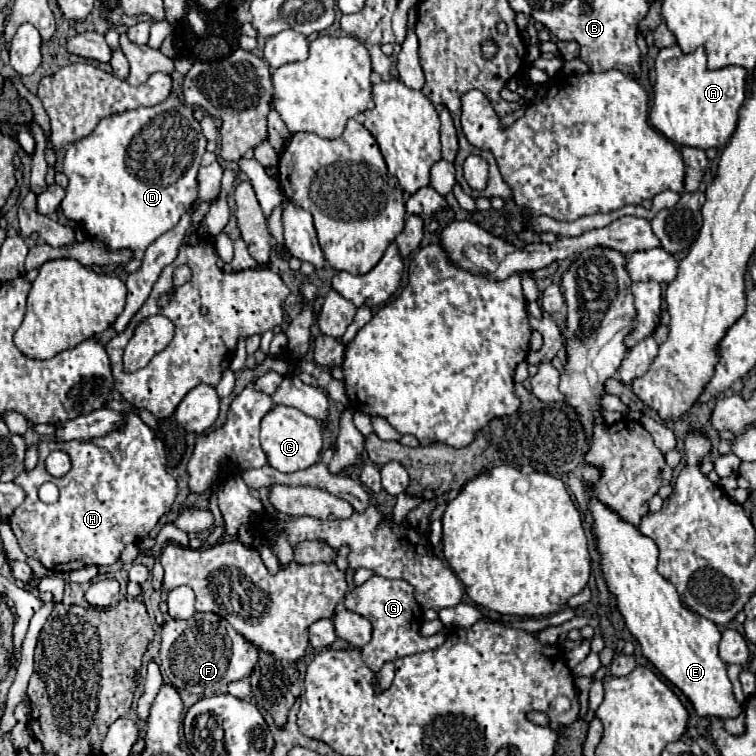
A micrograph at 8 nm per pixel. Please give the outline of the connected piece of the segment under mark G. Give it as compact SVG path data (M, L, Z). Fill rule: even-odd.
M373 575L369 581L365 581L363 585L355 587L353 591L349 591L345 595L345 607L349 611L369 619L373 625L371 641L365 647L359 647L359 651L361 651L365 665L375 673L375 691L377 693L385 691L377 681L377 673L381 671L381 667L385 663L397 661L399 657L405 657L411 653L437 649L443 643L441 637L439 639L437 637L423 637L419 633L421 621L423 621L423 609L417 605L417 601L413 597L413 587L403 579L385 579L385 577Z

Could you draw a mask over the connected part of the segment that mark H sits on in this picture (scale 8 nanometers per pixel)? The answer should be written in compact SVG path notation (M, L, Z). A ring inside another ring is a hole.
M133 413L127 415L127 423L131 427L135 425L135 429L129 427L129 451L121 453L121 457L117 457L117 459L113 457L113 453L109 453L107 449L103 451L103 447L95 445L93 441L69 441L69 443L39 441L37 467L29 473L23 471L15 479L15 483L25 489L27 499L23 501L23 505L19 505L15 509L15 513L9 519L9 525L27 557L41 561L49 571L57 571L57 573L69 573L69 571L81 569L85 565L113 565L119 559L119 555L127 543L137 543L137 541L145 539L151 533L151 529L157 525L159 517L163 517L165 513L171 511L171 507L177 499L177 481L165 469L163 443L159 439L155 439L155 435L143 431L143 427L139 433L137 419L139 417ZM55 449L65 451L73 463L71 471L61 479L55 479L45 471L45 457ZM45 481L53 481L59 487L61 495L59 495L59 501L53 505L47 505L37 497L37 489Z

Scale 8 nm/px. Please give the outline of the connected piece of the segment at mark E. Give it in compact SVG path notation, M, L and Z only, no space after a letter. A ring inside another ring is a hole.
M591 499L591 513L609 593L617 599L623 621L637 639L643 657L691 701L697 717L737 717L743 711L743 705L733 695L727 663L717 655L721 629L713 621L687 609L681 603L677 589L657 573L659 551L653 539L643 537L635 525L619 519L617 513L597 499Z

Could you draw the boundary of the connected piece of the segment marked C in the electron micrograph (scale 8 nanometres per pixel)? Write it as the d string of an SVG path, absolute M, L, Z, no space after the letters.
M279 405L271 409L261 421L261 447L267 455L267 463L279 471L301 471L321 461L323 431L317 419L307 417L295 407Z

